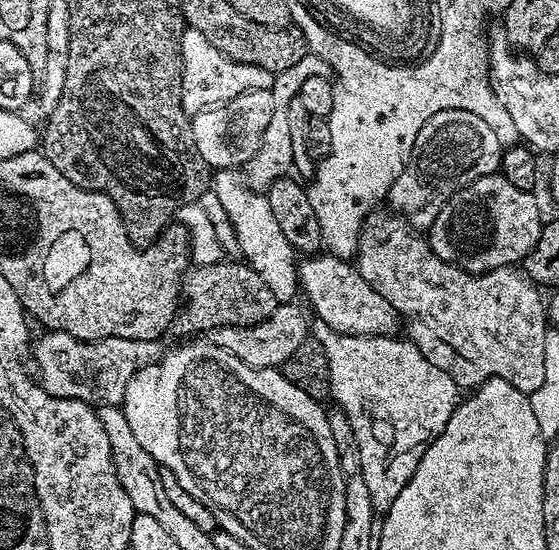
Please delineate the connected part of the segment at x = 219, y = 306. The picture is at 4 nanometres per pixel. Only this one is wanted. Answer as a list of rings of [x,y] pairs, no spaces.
[[[220,261],[204,267],[192,266],[183,276],[182,302],[171,323],[172,336],[195,337],[219,327],[252,327],[275,312],[277,302],[273,292],[265,286],[261,277],[257,277],[255,270],[242,261],[227,262]]]

